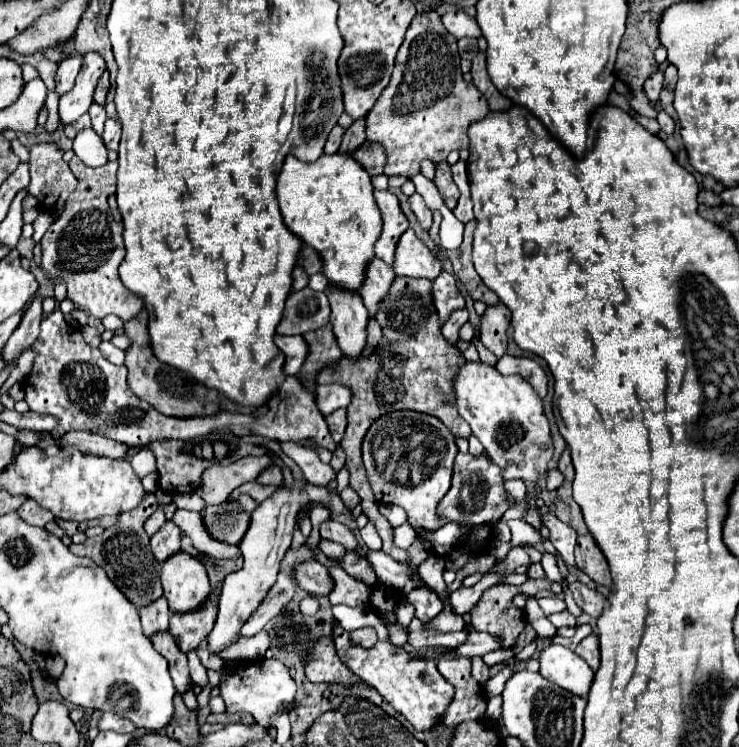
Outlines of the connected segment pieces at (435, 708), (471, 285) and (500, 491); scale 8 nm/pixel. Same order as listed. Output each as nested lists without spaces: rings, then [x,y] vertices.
[[[334,623],[334,645],[336,645],[338,657],[342,659],[342,663],[348,669],[352,669],[362,681],[366,681],[370,687],[374,687],[400,715],[404,715],[410,721],[410,725],[416,731],[430,731],[432,727],[438,725],[438,715],[442,715],[442,711],[446,711],[450,699],[454,697],[454,687],[450,687],[450,683],[446,683],[446,679],[442,679],[434,661],[410,659],[406,649],[396,647],[392,643],[376,643],[372,649],[364,649],[362,645],[352,645],[350,635],[338,623]]]
[[[466,229],[468,233],[464,233],[464,241],[458,249],[454,251],[446,251],[448,259],[452,261],[452,269],[454,269],[454,275],[462,281],[464,289],[468,291],[468,295],[474,299],[474,301],[482,301],[486,305],[498,305],[498,297],[484,287],[482,279],[478,277],[474,265],[472,265],[472,229]]]
[[[458,453],[454,463],[454,477],[452,487],[446,493],[446,497],[438,505],[438,515],[452,519],[452,521],[464,521],[468,525],[496,525],[504,511],[508,509],[506,501],[508,493],[504,489],[502,471],[498,465],[494,465],[486,453],[482,455],[470,455],[470,453]]]

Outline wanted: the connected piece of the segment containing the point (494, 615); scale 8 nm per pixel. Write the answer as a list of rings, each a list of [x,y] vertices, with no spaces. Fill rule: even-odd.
[[[530,579],[518,587],[514,585],[494,585],[490,589],[484,591],[482,599],[472,607],[470,615],[472,615],[472,629],[476,631],[488,631],[490,635],[502,639],[502,649],[512,649],[516,643],[516,637],[524,631],[526,627],[526,617],[522,613],[522,609],[518,609],[512,599],[520,593],[538,593],[542,587],[550,589],[550,581],[548,579]]]

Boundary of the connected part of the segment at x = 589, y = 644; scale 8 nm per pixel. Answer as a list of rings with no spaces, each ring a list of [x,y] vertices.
[[[594,633],[588,635],[584,641],[580,641],[580,645],[576,647],[576,653],[578,653],[578,657],[582,657],[590,665],[592,671],[598,669],[598,665],[600,665],[600,649],[598,649],[598,637]]]

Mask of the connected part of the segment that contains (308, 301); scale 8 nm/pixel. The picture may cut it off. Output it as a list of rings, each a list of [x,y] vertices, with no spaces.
[[[304,287],[290,293],[286,299],[282,321],[276,327],[278,335],[304,335],[306,331],[320,329],[330,319],[330,303],[324,293]]]

